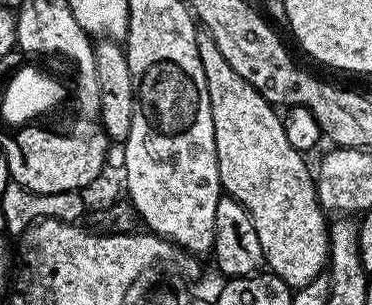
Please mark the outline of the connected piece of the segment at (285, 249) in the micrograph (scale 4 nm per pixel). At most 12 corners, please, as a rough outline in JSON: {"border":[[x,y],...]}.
{"border":[[199,34],[222,190],[291,289],[327,270],[327,212],[282,115]]}

